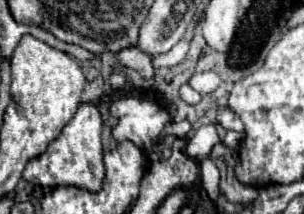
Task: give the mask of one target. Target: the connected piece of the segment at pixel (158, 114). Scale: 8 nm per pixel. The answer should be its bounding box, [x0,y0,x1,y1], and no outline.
[112,97,170,151]

